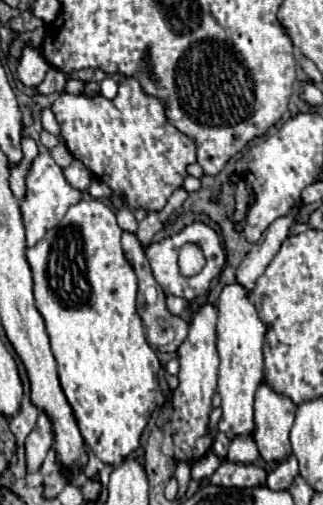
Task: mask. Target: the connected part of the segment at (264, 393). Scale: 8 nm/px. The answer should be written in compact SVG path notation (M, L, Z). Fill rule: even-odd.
M261 384L255 396L255 424L257 430L253 434L253 440L261 452L261 458L265 462L283 462L291 456L291 444L289 444L289 432L295 420L295 410L297 406L291 402L291 398L281 396L273 392L269 386Z

